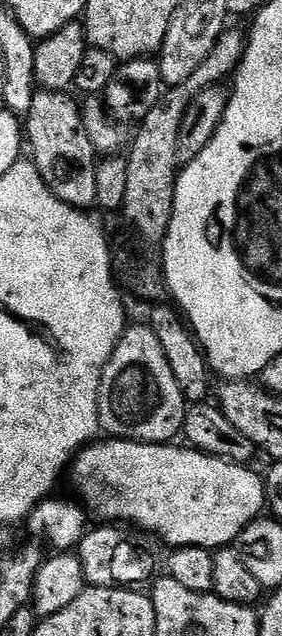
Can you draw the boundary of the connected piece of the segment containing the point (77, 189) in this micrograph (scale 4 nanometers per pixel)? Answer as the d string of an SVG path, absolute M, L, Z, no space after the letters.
M35 90L32 109L28 109L28 113L24 116L24 139L28 144L29 158L36 165L44 185L48 185L53 195L69 207L90 209L96 204L96 169L100 159L86 132L79 100L74 100L72 96L73 94L65 91Z

